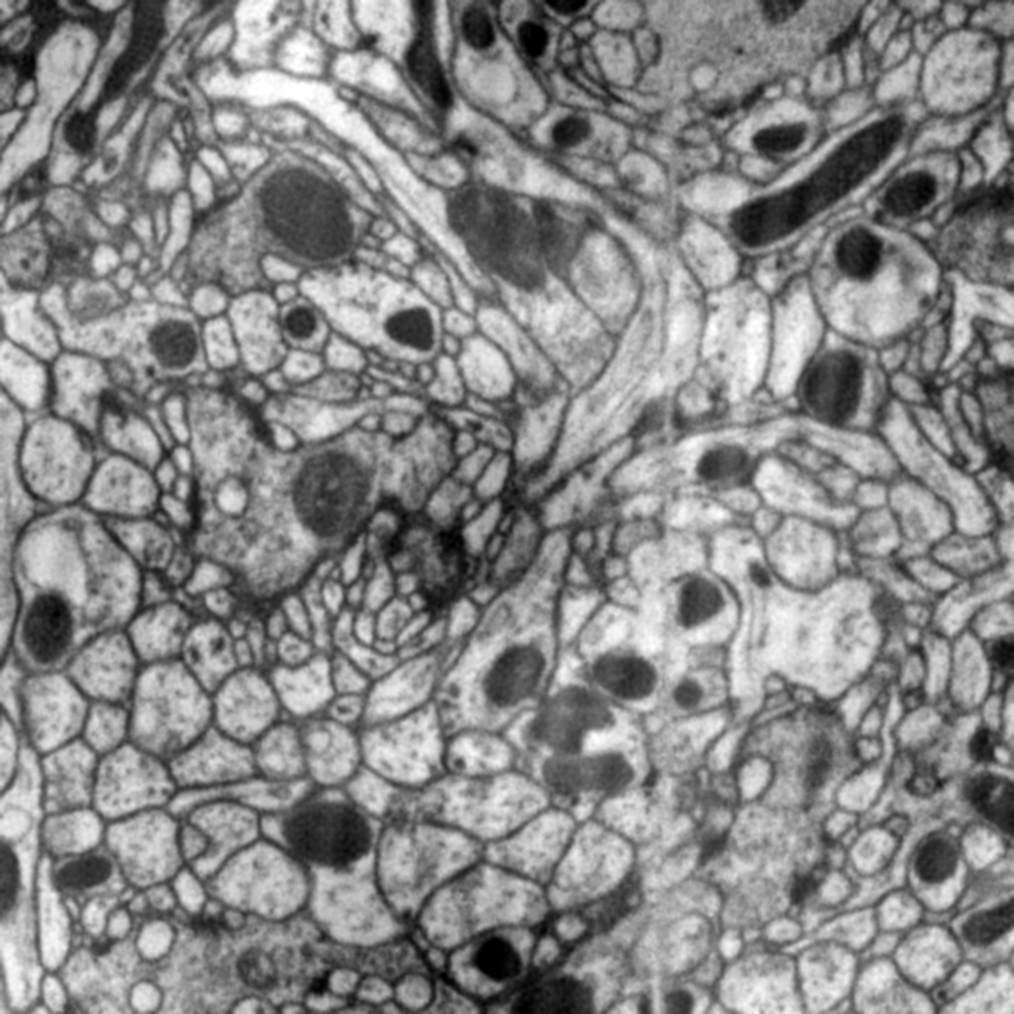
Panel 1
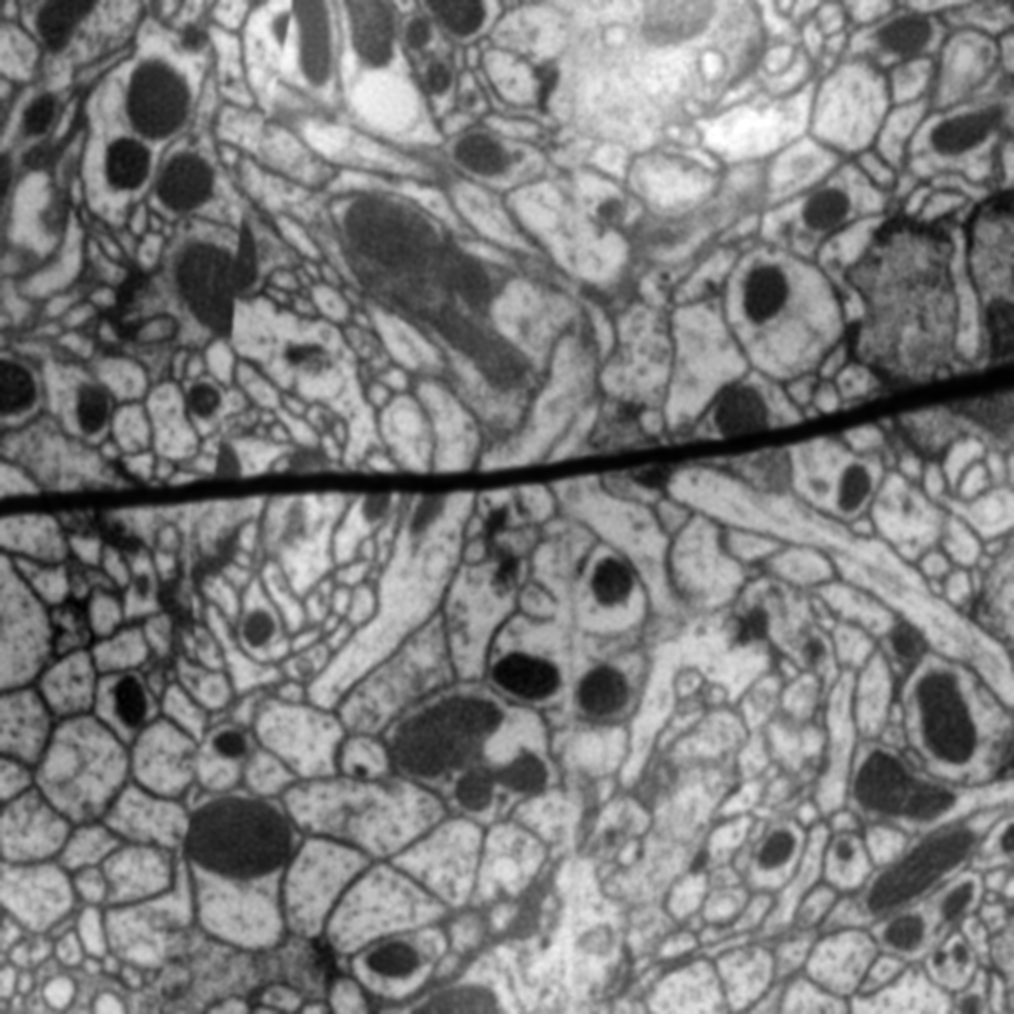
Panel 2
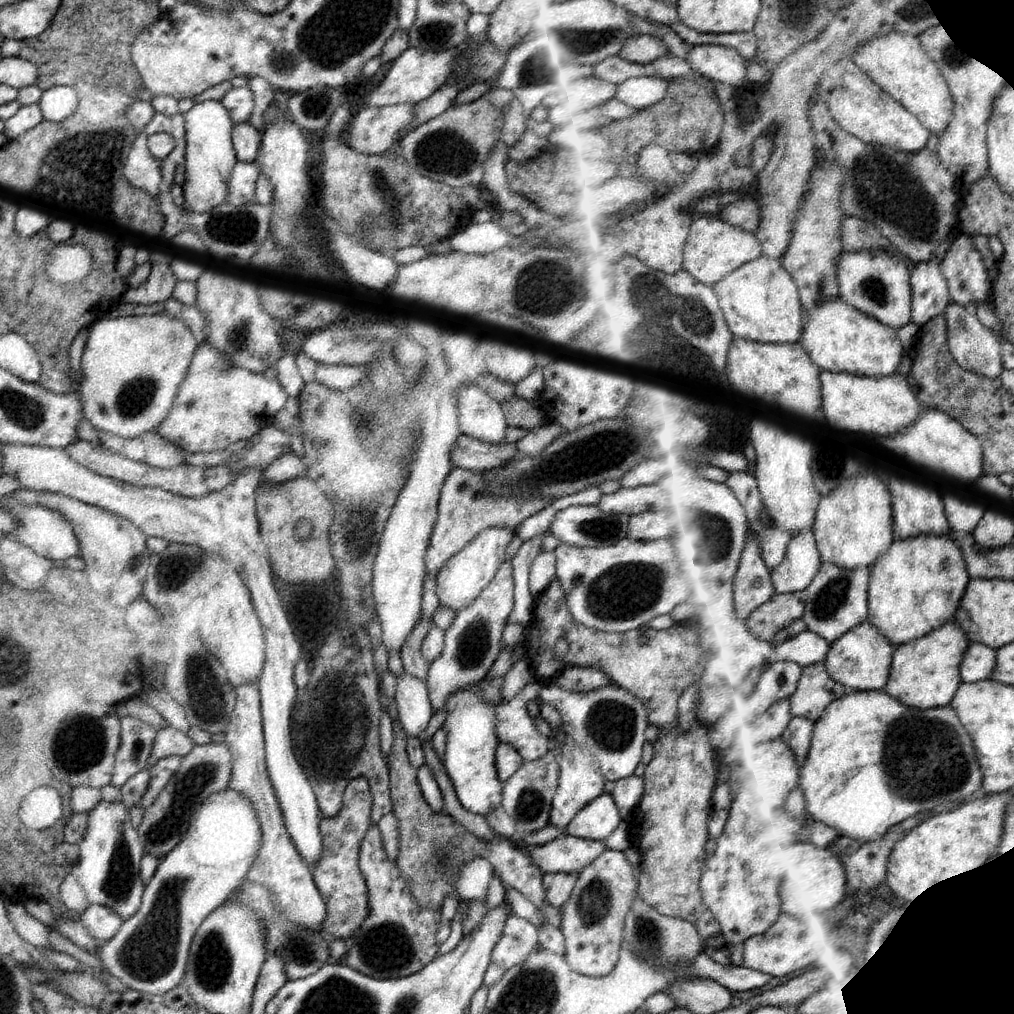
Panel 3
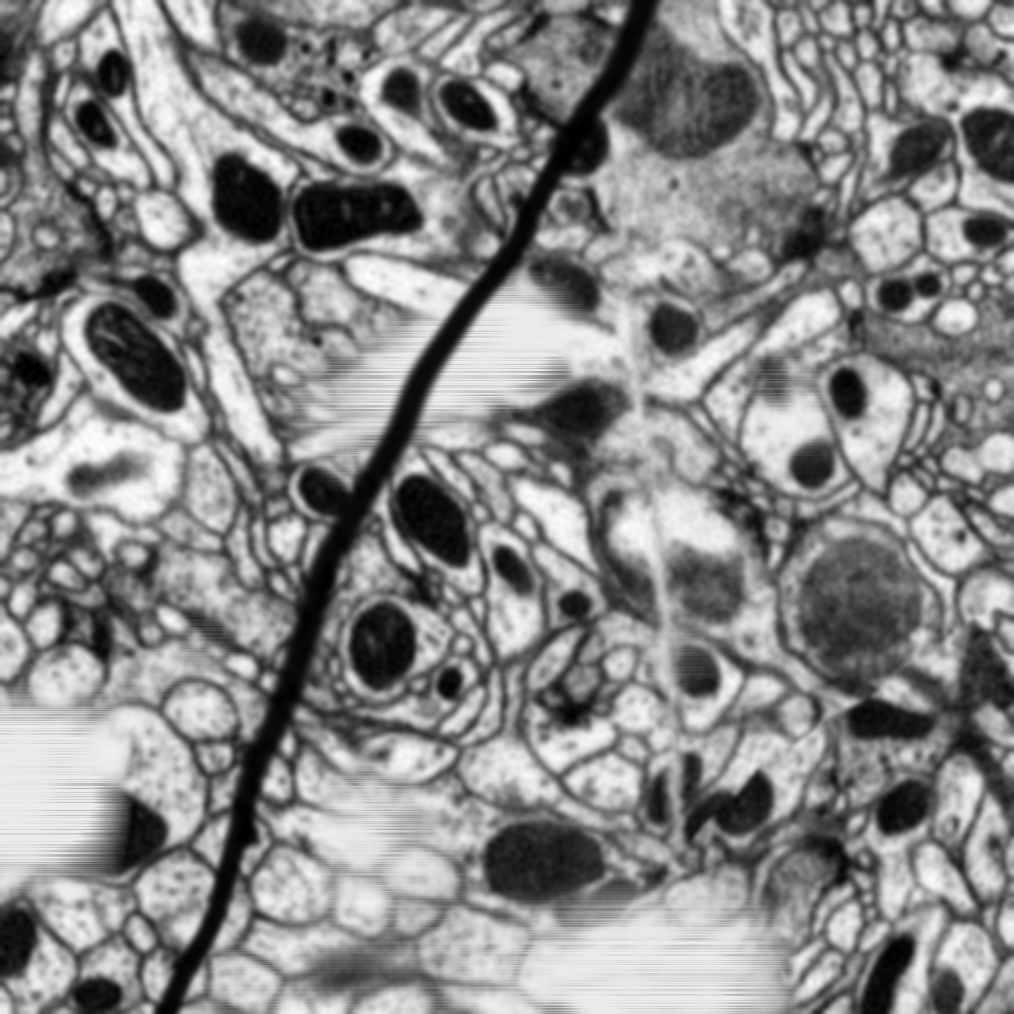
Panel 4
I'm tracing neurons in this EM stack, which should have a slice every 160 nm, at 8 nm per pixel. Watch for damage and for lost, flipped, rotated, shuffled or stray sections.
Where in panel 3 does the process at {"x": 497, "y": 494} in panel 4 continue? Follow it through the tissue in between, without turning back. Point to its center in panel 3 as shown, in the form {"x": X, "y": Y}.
{"x": 415, "y": 663}

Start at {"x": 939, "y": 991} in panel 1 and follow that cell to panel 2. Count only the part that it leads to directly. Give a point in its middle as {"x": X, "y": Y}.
{"x": 887, "y": 969}

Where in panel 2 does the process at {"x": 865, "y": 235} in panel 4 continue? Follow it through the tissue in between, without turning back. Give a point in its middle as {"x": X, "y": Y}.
{"x": 851, "y": 104}

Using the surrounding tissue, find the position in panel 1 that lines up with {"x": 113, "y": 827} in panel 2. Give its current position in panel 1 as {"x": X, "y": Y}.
{"x": 208, "y": 784}

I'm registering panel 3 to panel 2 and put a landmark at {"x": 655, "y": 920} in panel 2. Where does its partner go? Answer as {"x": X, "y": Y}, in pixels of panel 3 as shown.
{"x": 677, "y": 88}

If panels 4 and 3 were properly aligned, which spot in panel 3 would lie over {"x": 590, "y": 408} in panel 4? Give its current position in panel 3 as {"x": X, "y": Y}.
{"x": 296, "y": 577}

